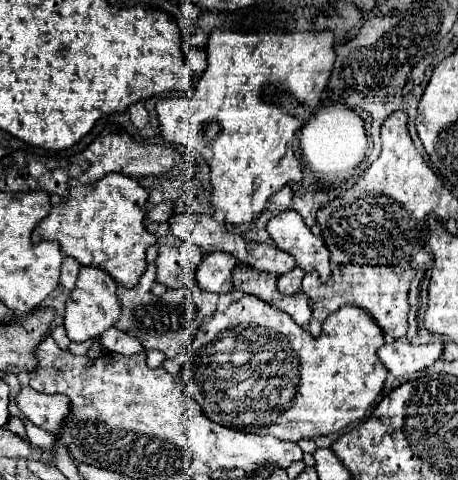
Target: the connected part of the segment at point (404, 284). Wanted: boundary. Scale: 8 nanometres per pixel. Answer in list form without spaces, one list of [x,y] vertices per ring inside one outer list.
[[[354,264],[336,266],[326,284],[318,282],[316,274],[306,274],[302,280],[302,292],[312,302],[312,318],[308,324],[308,332],[312,336],[320,336],[322,322],[330,314],[334,314],[340,306],[352,304],[366,310],[372,316],[372,320],[380,326],[386,338],[390,340],[404,338],[408,332],[408,322],[406,322],[406,314],[410,308],[408,292],[414,276],[416,276],[416,270],[404,270],[396,266],[390,268],[390,266],[354,266]]]

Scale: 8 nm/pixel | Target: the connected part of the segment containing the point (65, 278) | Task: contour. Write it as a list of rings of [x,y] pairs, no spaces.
[[[64,258],[62,268],[60,268],[60,284],[62,284],[64,288],[72,290],[72,288],[74,288],[74,282],[76,282],[76,278],[78,278],[78,270],[80,270],[78,262],[74,262],[72,258]]]

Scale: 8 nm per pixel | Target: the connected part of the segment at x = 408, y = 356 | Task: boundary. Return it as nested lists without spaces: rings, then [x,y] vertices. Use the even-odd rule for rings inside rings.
[[[398,340],[398,342],[386,342],[376,354],[382,366],[396,380],[404,380],[434,364],[442,354],[442,344],[440,342],[410,344],[406,340]]]

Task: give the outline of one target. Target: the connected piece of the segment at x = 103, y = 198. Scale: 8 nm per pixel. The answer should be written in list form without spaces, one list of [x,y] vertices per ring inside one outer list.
[[[106,174],[102,180],[94,184],[80,184],[76,180],[68,182],[68,198],[60,200],[58,196],[52,196],[52,212],[48,218],[40,222],[36,228],[40,234],[40,240],[56,240],[66,256],[72,256],[82,266],[96,266],[106,270],[116,284],[124,288],[132,288],[138,284],[140,276],[146,270],[146,248],[156,244],[156,236],[150,234],[144,228],[144,216],[146,216],[146,200],[148,194],[144,188],[122,174]]]

